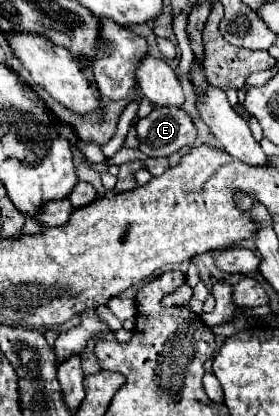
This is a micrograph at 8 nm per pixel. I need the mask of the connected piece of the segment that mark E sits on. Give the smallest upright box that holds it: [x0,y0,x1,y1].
[139,109,197,157]

